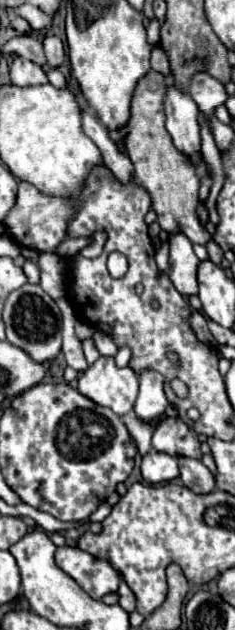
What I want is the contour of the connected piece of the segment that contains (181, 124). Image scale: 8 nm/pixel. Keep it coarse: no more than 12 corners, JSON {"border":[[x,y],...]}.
{"border":[[167,89],[167,131],[191,165],[203,161],[195,101]]}

